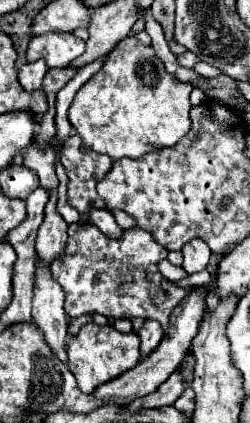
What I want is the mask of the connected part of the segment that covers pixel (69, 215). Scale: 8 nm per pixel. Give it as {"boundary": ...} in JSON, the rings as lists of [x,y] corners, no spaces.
{"boundary":[[[57,161],[57,175],[59,175],[59,213],[63,215],[63,219],[68,224],[78,223],[80,220],[80,214],[69,207],[69,201],[67,201],[67,195],[65,195],[65,185],[67,185],[67,175],[65,175],[65,169],[61,165],[61,161]]]}

